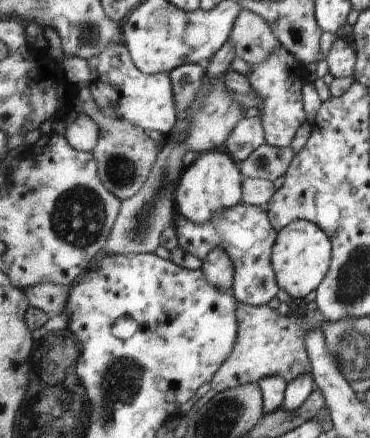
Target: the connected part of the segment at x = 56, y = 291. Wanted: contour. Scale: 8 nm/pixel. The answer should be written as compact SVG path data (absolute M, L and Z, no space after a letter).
M42 283L24 289L29 297L30 307L45 311L48 316L56 316L66 310L67 299L70 297L71 286Z

